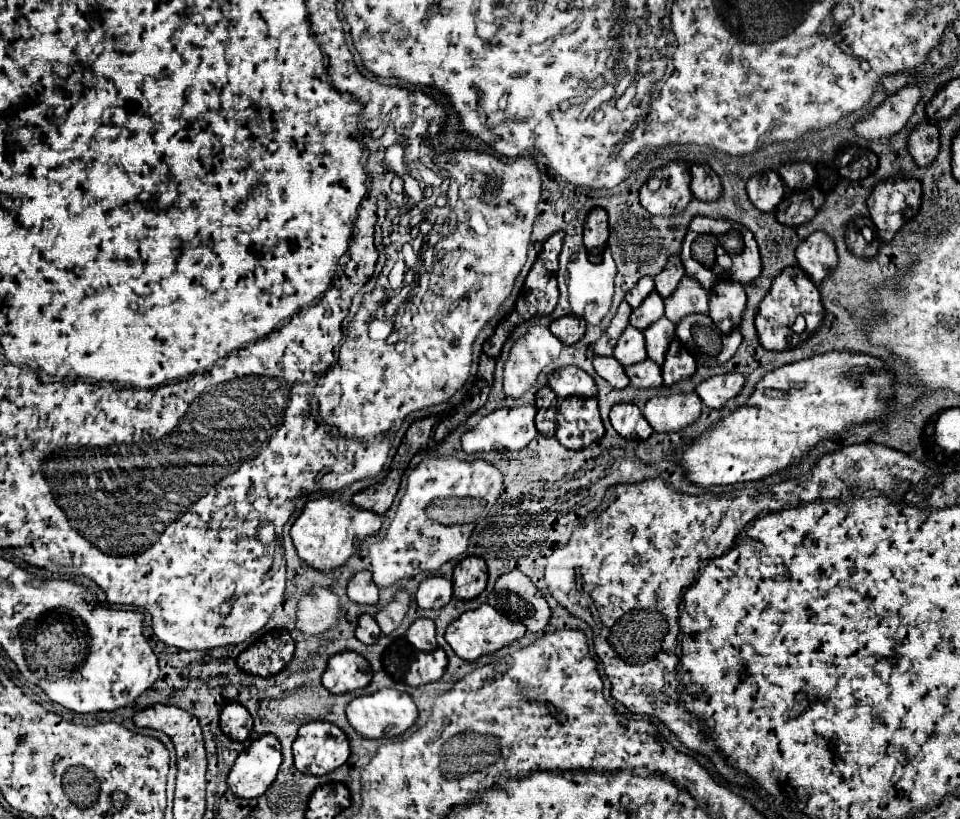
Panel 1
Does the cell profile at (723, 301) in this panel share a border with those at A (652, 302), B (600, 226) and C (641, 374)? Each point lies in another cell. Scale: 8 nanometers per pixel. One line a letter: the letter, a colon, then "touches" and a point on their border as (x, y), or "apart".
A: apart
B: apart
C: apart

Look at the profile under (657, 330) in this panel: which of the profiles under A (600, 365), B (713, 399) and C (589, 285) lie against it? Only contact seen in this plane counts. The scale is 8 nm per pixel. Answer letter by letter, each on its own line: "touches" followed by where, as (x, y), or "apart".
A: apart
B: apart
C: apart

